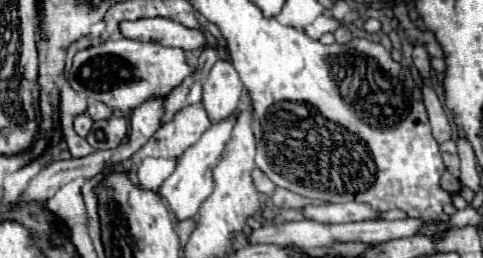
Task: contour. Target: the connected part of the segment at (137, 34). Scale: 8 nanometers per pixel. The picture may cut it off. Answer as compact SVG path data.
M140 18L134 22L122 22L120 32L132 40L158 42L162 46L178 46L184 50L202 50L208 46L208 38L202 28L188 28L168 18Z

